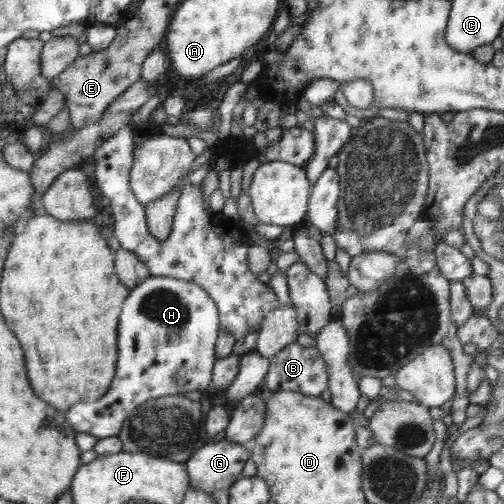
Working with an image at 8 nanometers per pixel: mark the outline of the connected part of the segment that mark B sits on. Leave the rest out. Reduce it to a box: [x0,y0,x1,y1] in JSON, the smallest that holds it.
[263,342,328,397]

